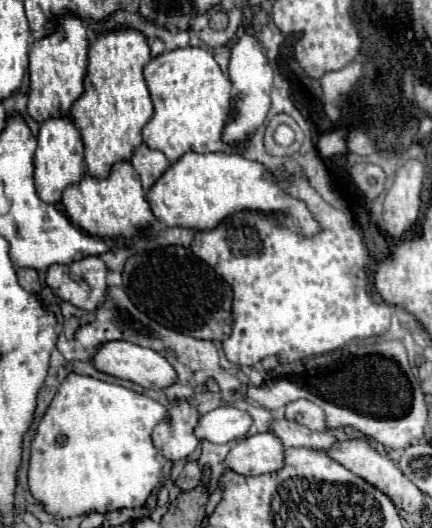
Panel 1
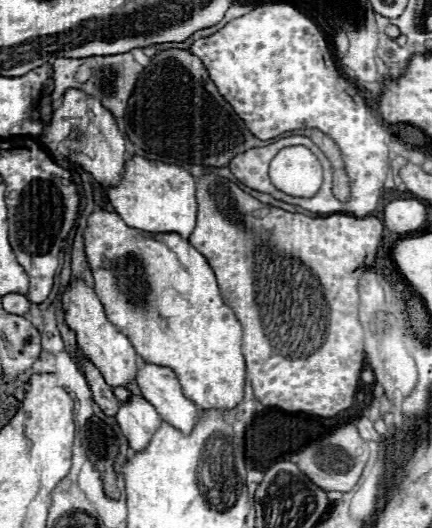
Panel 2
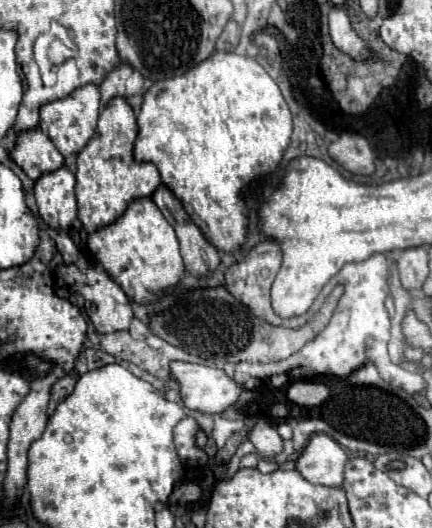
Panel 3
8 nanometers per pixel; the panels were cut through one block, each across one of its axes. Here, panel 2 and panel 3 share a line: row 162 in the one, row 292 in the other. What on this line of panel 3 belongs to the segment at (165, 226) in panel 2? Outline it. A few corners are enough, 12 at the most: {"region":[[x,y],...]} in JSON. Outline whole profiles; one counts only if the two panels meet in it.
{"region":[[152,198],[88,236],[138,304],[184,278],[174,228]]}

